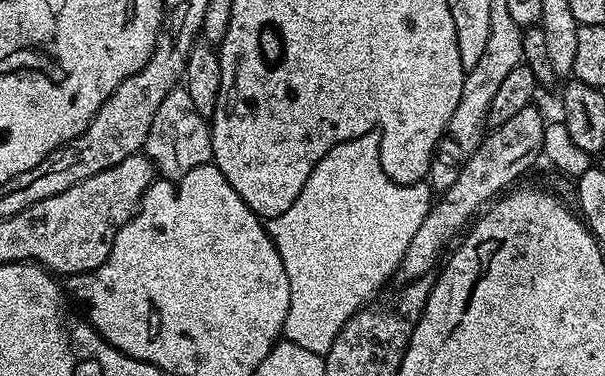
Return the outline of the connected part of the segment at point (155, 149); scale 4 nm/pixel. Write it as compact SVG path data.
M185 88L173 89L167 99L159 103L159 111L155 111L155 123L151 123L143 152L152 161L154 170L165 179L182 177L187 175L187 171L195 171L195 167L212 162L210 122L195 111L195 103L191 103L191 95L187 95Z

